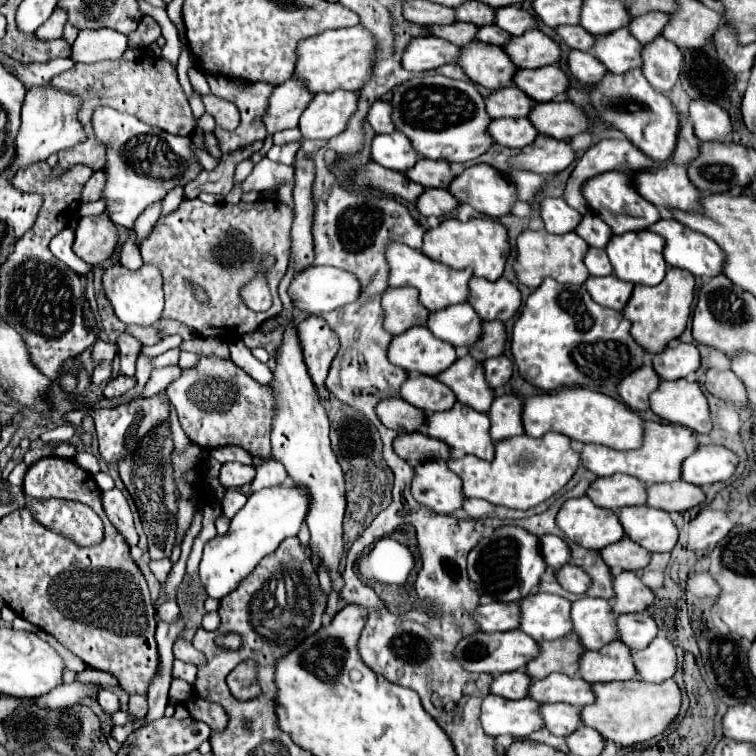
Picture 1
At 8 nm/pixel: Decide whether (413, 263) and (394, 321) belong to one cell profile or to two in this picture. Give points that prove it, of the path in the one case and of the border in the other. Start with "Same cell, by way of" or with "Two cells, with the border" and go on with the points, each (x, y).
Two cells, with the border (389, 287), (417, 288), (417, 290), (419, 291), (419, 302), (423, 306), (425, 306), (425, 308), (427, 308), (427, 310), (429, 310), (430, 313)

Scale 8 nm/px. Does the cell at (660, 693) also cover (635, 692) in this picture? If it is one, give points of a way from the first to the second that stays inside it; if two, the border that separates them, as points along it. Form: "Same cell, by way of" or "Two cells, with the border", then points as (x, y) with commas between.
Same cell, by way of (647, 695)

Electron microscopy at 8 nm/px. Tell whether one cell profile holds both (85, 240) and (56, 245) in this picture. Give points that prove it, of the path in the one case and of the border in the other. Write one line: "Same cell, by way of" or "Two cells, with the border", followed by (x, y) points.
Two cells, with the border (75, 228), (76, 236), (73, 244), (75, 254), (79, 256), (79, 258), (85, 260), (85, 262), (91, 264), (92, 267)

